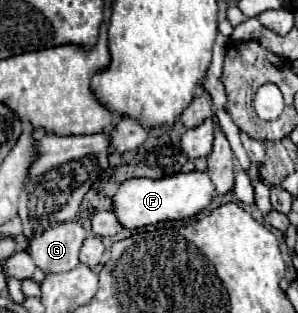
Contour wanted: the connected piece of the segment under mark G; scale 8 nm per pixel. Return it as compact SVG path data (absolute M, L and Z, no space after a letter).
M63 222L29 238L27 252L43 272L69 272L79 264L79 250L87 236L81 222Z

